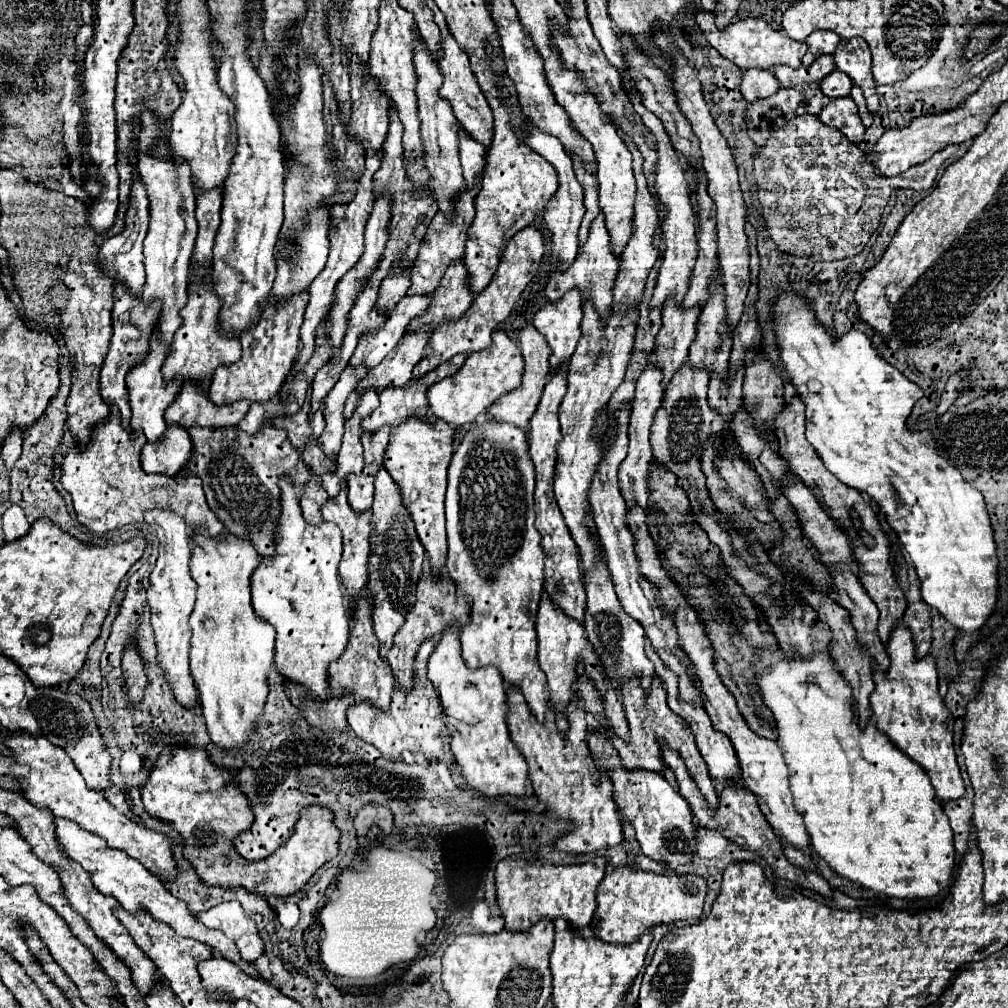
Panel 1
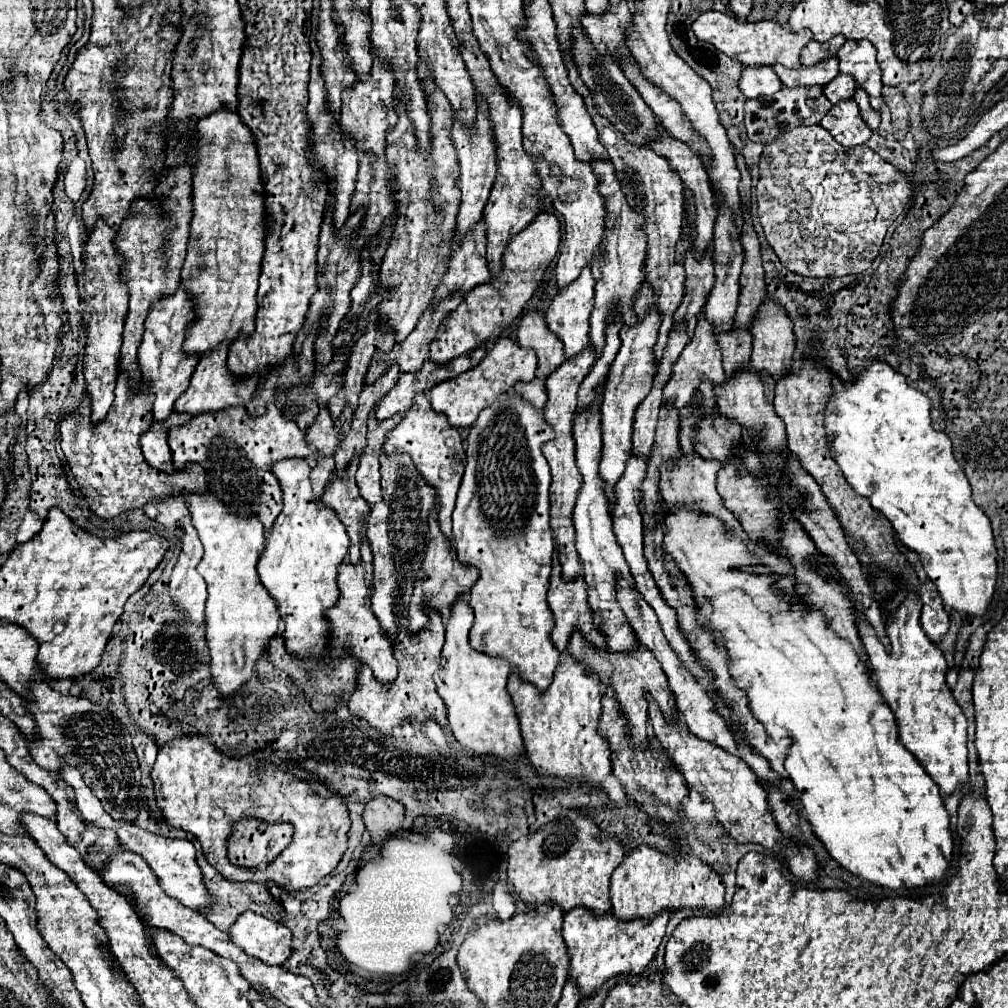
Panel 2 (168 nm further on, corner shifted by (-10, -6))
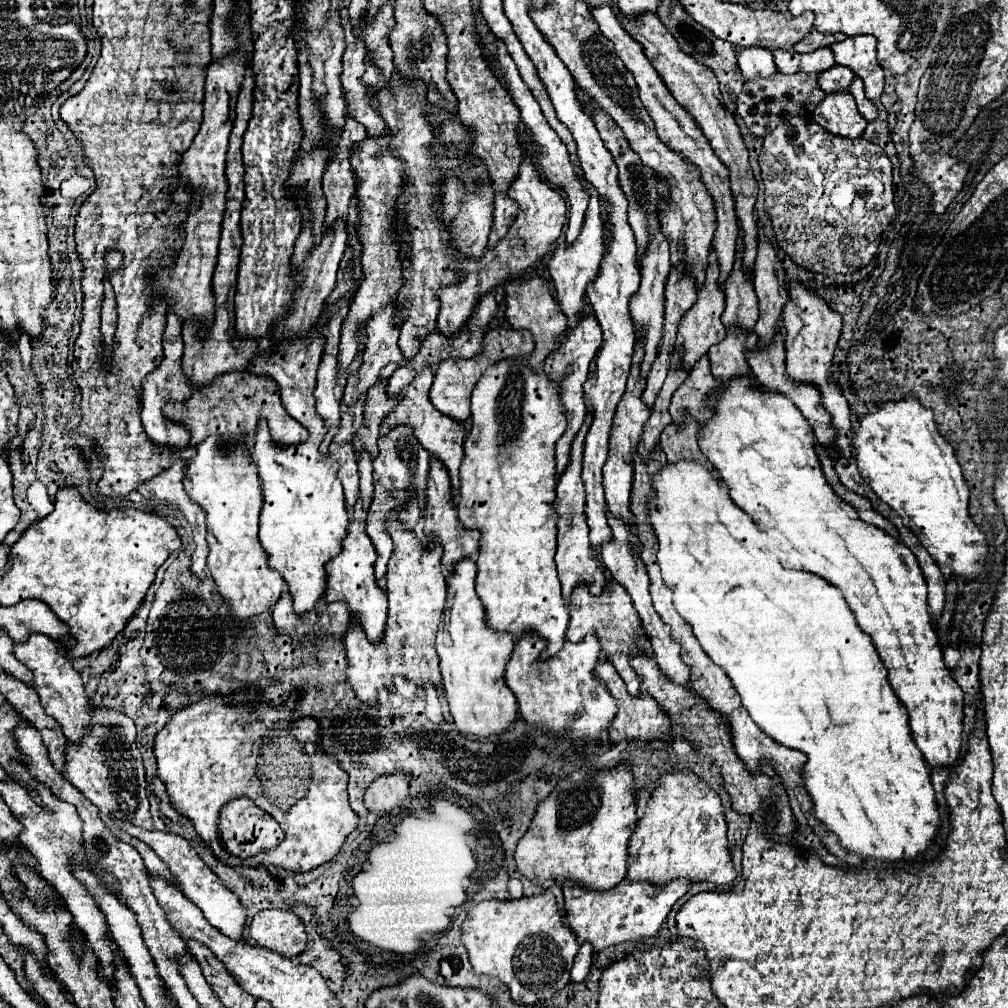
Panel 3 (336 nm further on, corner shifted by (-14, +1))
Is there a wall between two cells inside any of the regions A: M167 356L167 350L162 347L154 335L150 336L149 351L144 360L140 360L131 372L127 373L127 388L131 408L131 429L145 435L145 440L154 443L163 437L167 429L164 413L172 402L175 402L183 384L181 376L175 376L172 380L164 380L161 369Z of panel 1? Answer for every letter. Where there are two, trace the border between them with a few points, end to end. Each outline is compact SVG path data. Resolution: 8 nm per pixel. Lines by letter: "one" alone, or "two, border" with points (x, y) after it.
A: one

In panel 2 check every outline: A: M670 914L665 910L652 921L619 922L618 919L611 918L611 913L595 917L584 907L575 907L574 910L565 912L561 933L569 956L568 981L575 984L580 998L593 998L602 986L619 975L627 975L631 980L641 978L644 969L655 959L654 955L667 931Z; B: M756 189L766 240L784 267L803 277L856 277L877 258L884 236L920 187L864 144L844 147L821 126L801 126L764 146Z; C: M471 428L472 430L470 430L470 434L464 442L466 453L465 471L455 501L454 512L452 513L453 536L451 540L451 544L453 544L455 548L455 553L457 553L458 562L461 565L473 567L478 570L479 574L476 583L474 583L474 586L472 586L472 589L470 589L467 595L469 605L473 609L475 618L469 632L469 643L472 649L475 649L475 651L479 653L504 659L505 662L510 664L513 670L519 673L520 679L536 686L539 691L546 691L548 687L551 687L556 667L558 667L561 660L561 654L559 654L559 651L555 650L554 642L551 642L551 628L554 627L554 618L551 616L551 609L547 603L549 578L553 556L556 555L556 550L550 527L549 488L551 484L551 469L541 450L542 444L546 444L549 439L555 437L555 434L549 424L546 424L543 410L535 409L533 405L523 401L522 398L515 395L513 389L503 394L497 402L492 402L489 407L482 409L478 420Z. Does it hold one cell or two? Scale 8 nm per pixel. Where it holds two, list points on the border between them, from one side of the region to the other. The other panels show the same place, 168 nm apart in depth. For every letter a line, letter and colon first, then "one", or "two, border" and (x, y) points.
A: one
B: one
C: one

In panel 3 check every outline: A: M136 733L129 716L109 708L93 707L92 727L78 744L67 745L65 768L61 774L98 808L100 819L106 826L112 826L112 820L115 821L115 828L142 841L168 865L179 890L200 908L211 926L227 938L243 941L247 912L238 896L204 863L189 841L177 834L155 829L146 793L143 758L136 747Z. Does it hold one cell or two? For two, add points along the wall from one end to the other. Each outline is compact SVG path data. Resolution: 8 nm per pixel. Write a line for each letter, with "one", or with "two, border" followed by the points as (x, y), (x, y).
A: two, border (115, 822), (129, 822), (145, 829), (155, 829)

